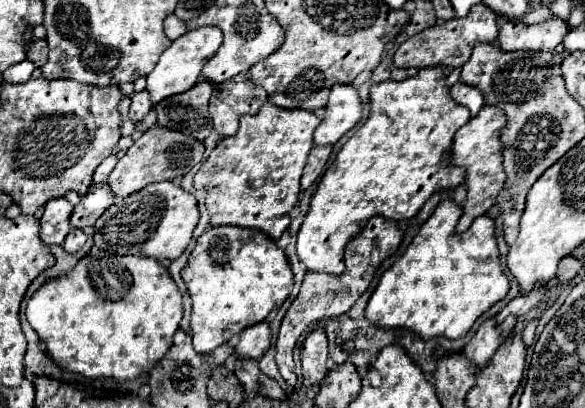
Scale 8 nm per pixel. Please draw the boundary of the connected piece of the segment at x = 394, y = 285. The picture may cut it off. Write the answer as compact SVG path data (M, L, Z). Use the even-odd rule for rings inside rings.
M443 200L431 218L421 226L403 256L383 272L373 296L367 302L365 318L383 328L405 326L423 340L445 336L463 338L481 314L509 292L509 280L499 264L493 220L479 216L469 230L455 234L461 208Z

